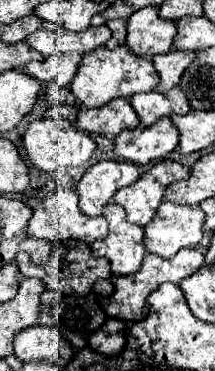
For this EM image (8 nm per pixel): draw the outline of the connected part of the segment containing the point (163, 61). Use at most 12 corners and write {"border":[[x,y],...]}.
{"border":[[169,51],[155,55],[159,73],[155,91],[165,93],[179,85],[181,73],[195,53]]}

